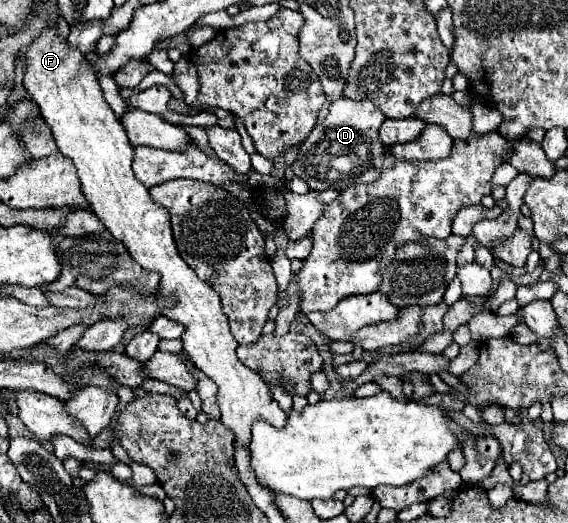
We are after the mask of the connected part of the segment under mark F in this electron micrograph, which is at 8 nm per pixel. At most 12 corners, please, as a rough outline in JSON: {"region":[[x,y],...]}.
{"region":[[48,26],[24,88],[90,208],[144,270],[242,446],[286,414],[236,356],[220,296],[180,258],[170,214],[84,54]]}

